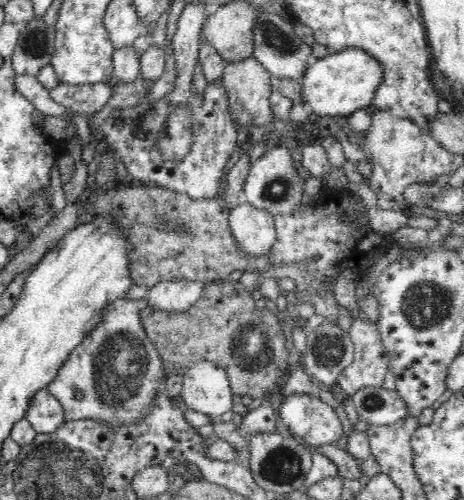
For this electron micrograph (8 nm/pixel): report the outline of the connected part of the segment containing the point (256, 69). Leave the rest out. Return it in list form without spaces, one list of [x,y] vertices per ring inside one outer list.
[[[254,54],[238,62],[227,62],[223,70],[223,86],[227,91],[228,102],[232,105],[236,117],[242,124],[262,126],[268,122],[276,122],[276,111],[270,103],[273,85],[270,83],[271,73],[259,62]]]

